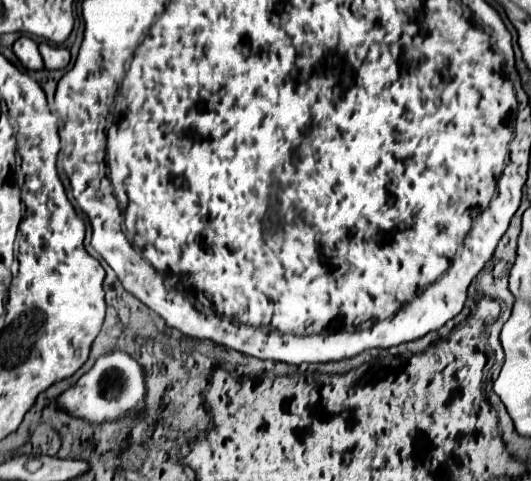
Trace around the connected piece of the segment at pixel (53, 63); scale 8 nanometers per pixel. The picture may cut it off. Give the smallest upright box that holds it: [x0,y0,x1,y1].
[40,43,70,69]

